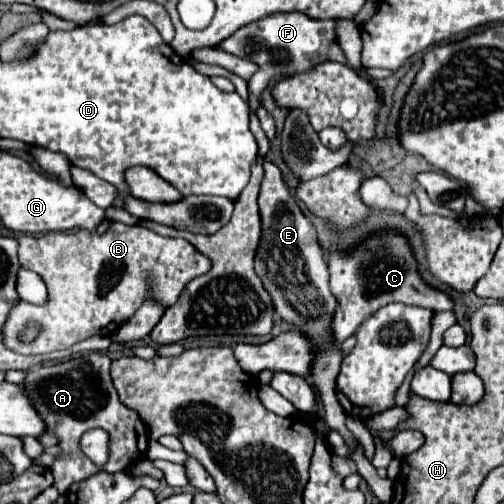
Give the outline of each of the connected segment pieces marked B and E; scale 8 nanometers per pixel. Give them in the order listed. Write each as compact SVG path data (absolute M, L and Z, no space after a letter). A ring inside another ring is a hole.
M104 220L90 232L76 230L18 236L18 260L24 268L42 276L50 296L48 304L38 306L18 300L10 310L2 328L4 344L18 354L64 350L94 334L112 336L122 322L132 318L148 296L154 296L168 308L178 300L182 288L192 278L206 274L210 268L210 260L184 238L164 238L144 226L124 226L112 220ZM28 322L38 322L42 332L36 340L24 344L18 340L18 332Z
M264 162L264 178L260 184L258 208L262 220L262 240L254 258L254 270L258 272L266 292L270 292L272 304L280 318L292 322L294 328L302 330L316 342L318 354L312 366L312 378L322 394L324 420L350 444L354 436L346 428L346 412L336 400L336 376L340 372L342 352L330 340L330 322L336 302L328 288L328 264L324 260L322 250L316 244L316 232L312 222L300 212L298 200L290 194L278 166L274 166L272 162Z

